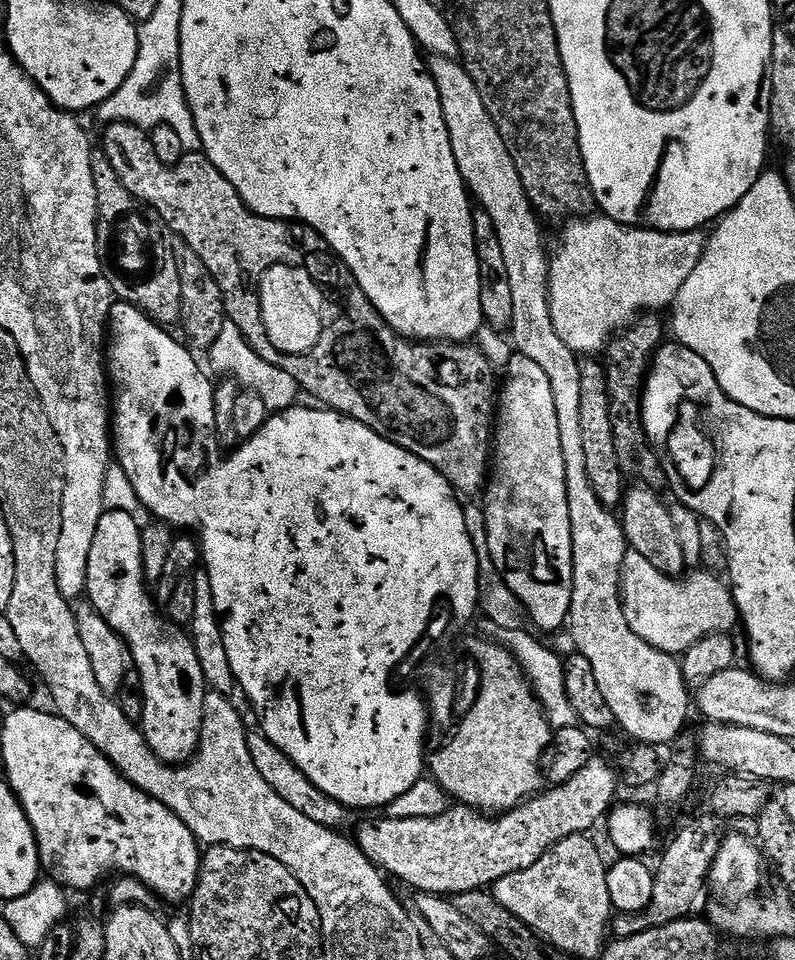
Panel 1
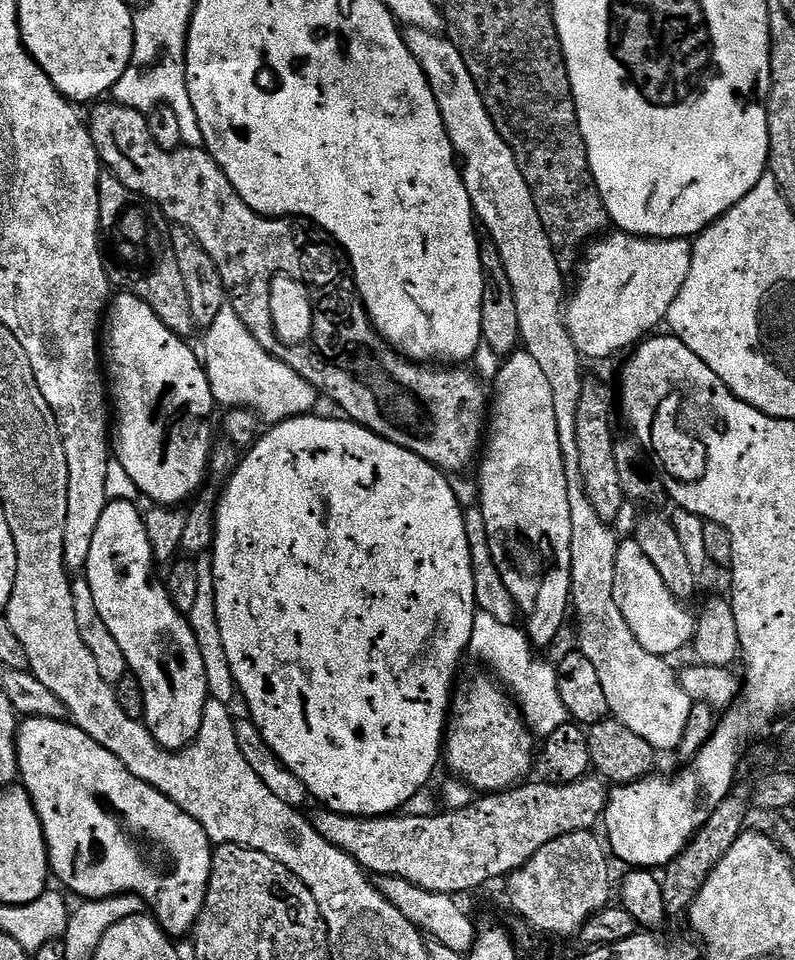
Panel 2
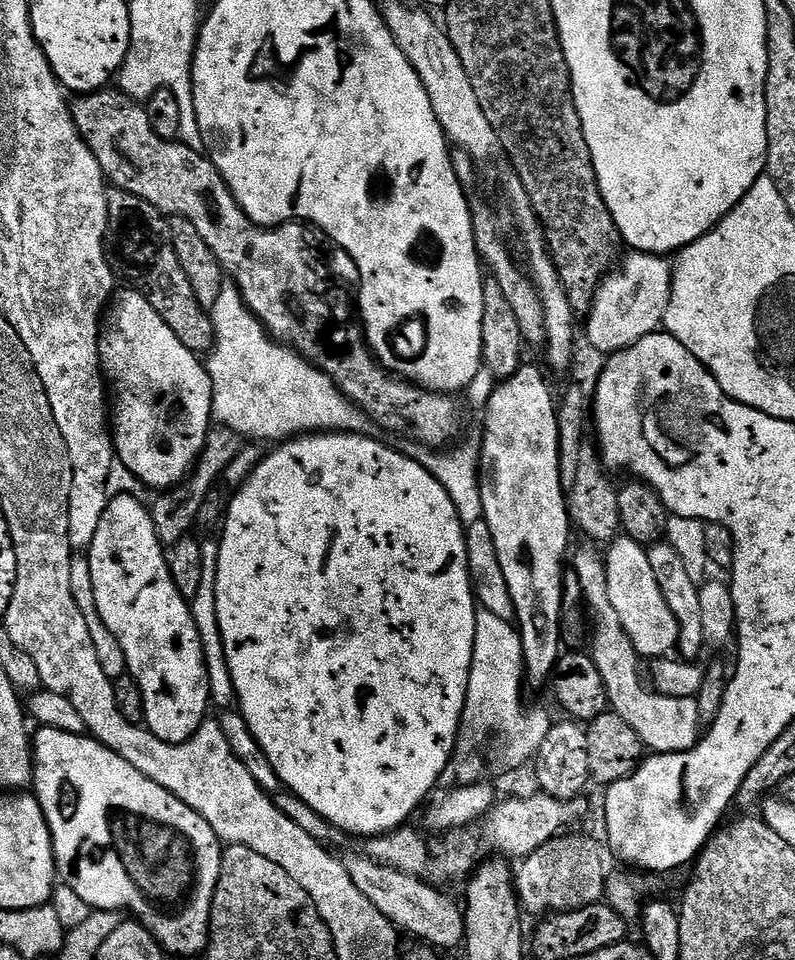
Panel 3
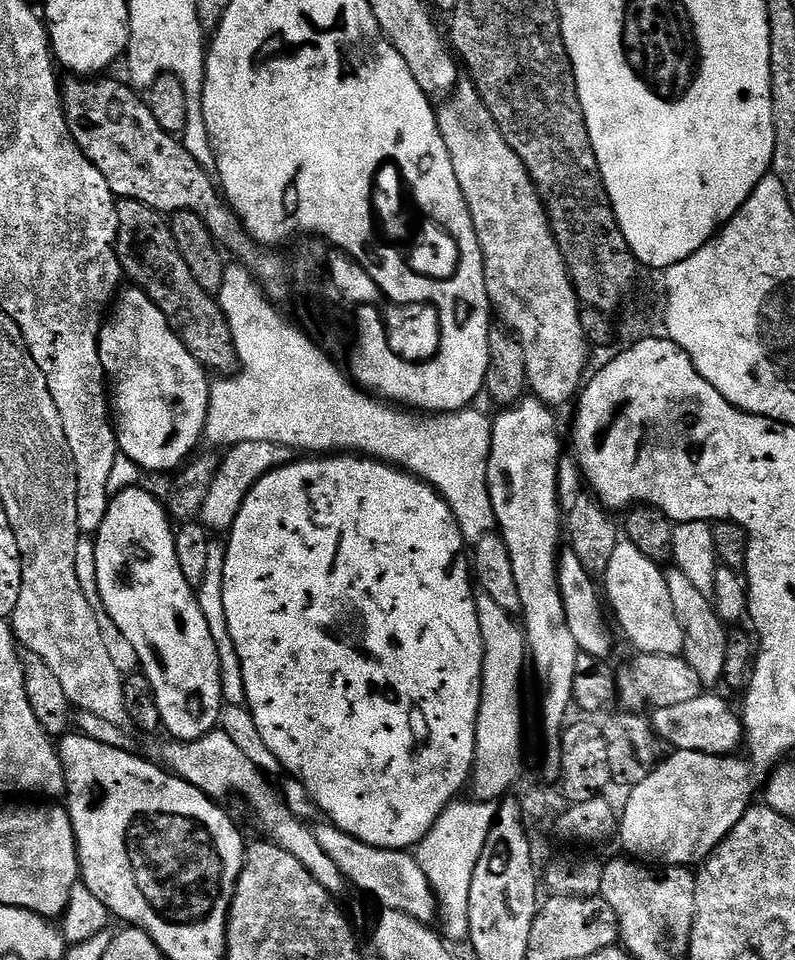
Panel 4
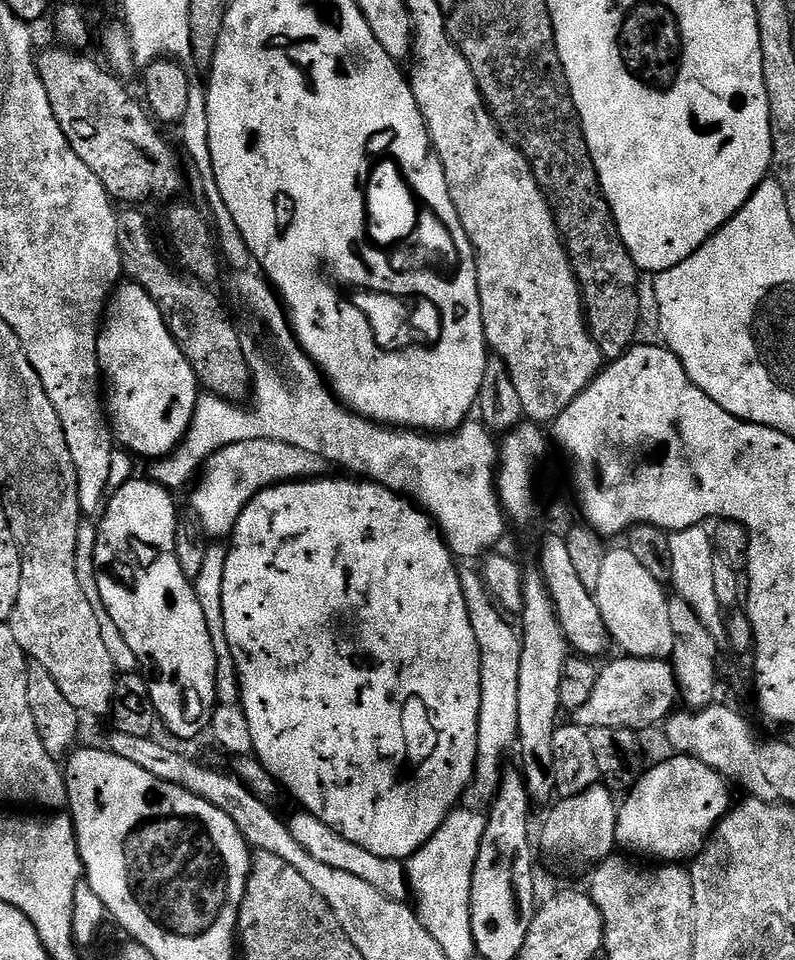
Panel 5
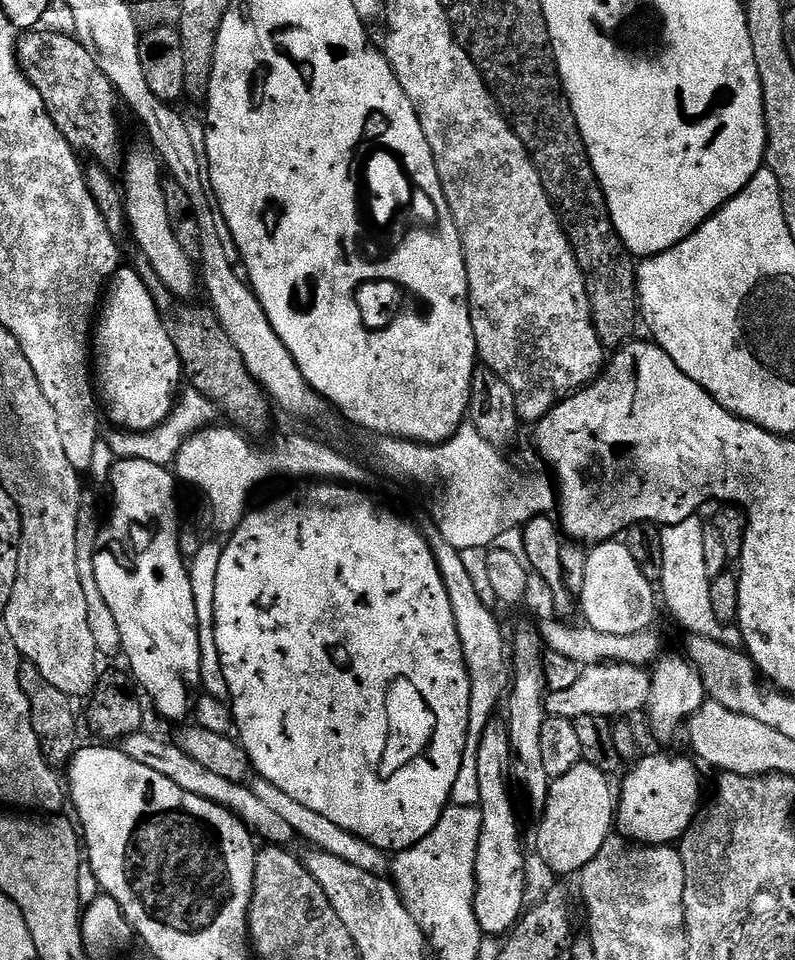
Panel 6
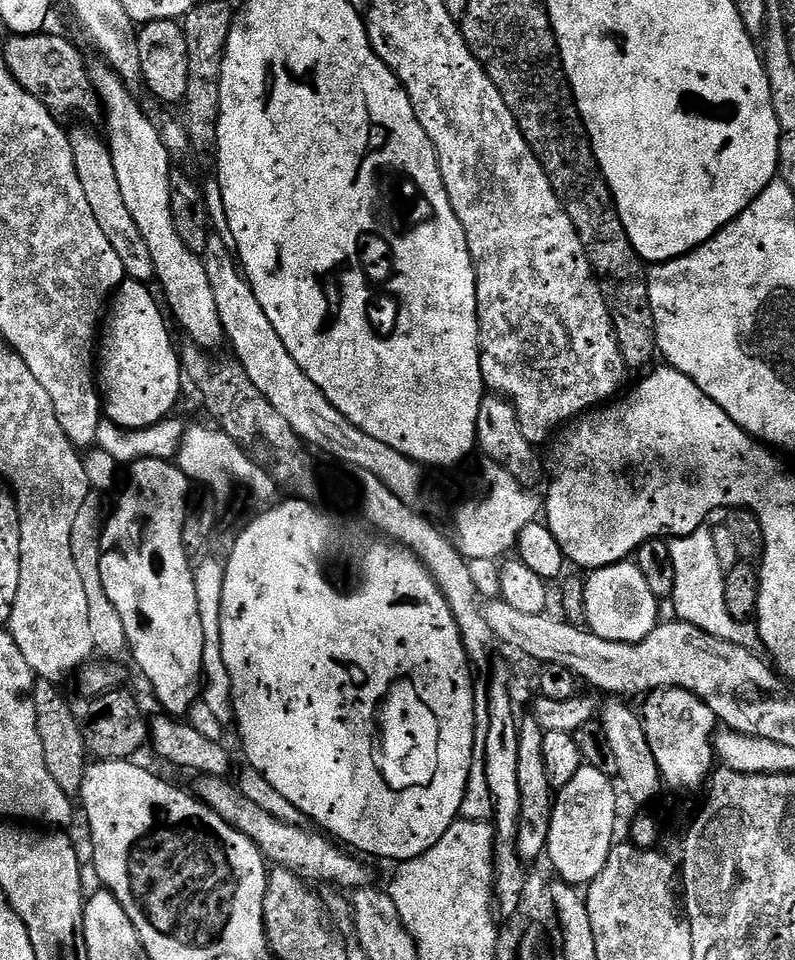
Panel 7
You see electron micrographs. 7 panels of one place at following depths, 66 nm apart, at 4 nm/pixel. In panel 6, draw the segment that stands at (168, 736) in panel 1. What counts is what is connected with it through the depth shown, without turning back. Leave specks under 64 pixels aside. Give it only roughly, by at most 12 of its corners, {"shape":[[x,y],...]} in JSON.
{"shape":[[125,459],[94,572],[151,707],[193,715],[204,648],[177,477]]}

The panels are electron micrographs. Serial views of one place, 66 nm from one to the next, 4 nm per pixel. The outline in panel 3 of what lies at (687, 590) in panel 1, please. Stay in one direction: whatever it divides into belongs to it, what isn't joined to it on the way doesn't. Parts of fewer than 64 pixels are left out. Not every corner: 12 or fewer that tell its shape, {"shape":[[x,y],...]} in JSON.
{"shape":[[619,535],[604,556],[610,603],[641,658],[664,658],[680,627],[648,548]]}

